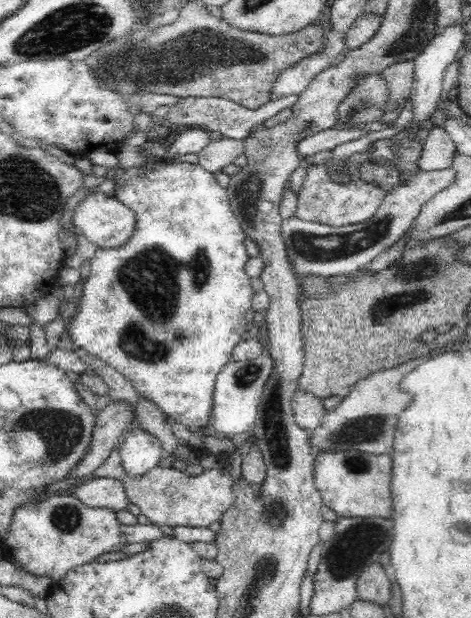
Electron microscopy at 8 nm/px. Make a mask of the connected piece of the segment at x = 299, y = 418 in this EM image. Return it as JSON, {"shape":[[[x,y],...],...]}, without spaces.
{"shape":[[[302,389],[293,394],[292,408],[294,408],[294,419],[298,425],[308,431],[321,426],[323,415],[327,412],[323,401]]]}

